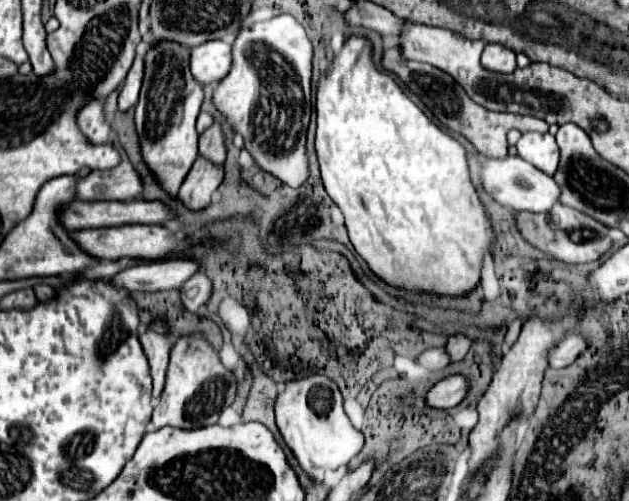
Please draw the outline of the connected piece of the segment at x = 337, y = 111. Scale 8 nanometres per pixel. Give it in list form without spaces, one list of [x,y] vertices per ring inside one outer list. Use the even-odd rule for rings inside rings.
[[[350,36],[344,42],[340,54],[332,58],[332,72],[326,74],[318,84],[318,96],[316,96],[316,112],[318,112],[316,154],[318,154],[318,162],[320,162],[324,188],[326,188],[328,196],[336,202],[336,206],[342,210],[342,214],[346,216],[346,228],[348,228],[350,242],[352,242],[354,250],[362,256],[362,260],[368,264],[368,268],[374,272],[374,276],[378,276],[380,280],[384,280],[386,284],[390,284],[394,288],[404,288],[404,290],[410,290],[410,292],[438,294],[438,296],[450,296],[450,298],[464,296],[464,294],[478,288],[484,256],[494,252],[494,240],[496,240],[496,234],[494,234],[492,222],[490,222],[490,214],[486,212],[486,208],[484,208],[484,204],[482,204],[482,200],[480,200],[480,196],[478,196],[478,192],[476,192],[476,188],[470,180],[466,150],[452,136],[448,136],[436,124],[432,124],[426,118],[426,114],[398,88],[398,84],[386,72],[380,72],[372,64],[370,56],[372,56],[370,44],[364,38]]]

